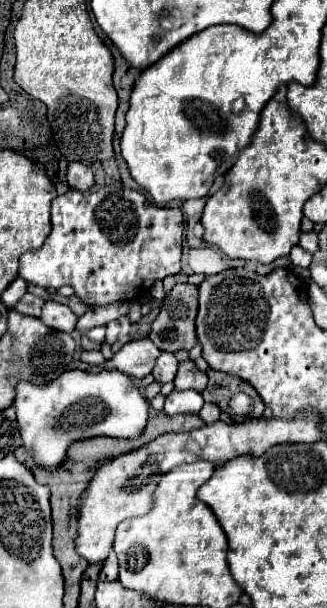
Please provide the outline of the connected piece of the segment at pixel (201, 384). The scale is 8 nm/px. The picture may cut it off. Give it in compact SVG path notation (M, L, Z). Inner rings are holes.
M185 360L179 364L179 372L173 380L175 384L175 390L187 390L187 388L193 388L193 390L199 390L203 392L205 386L207 386L207 374L201 372L193 360Z

